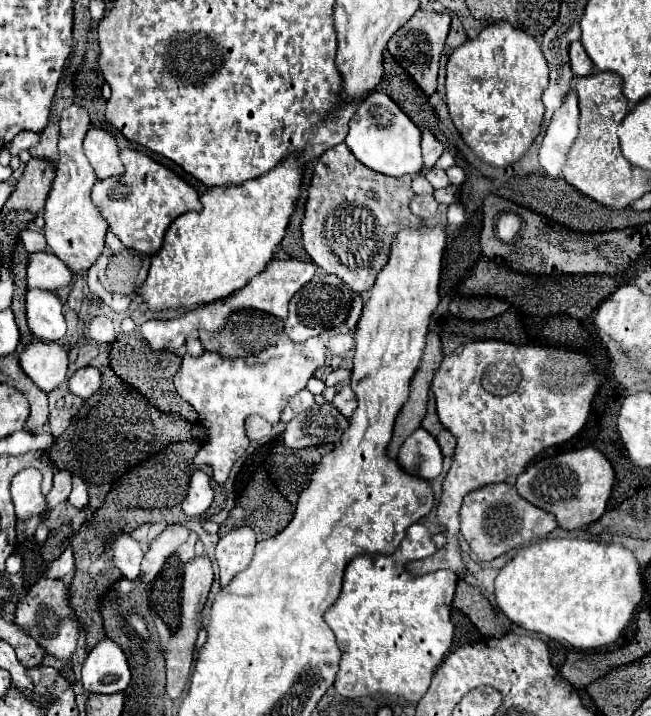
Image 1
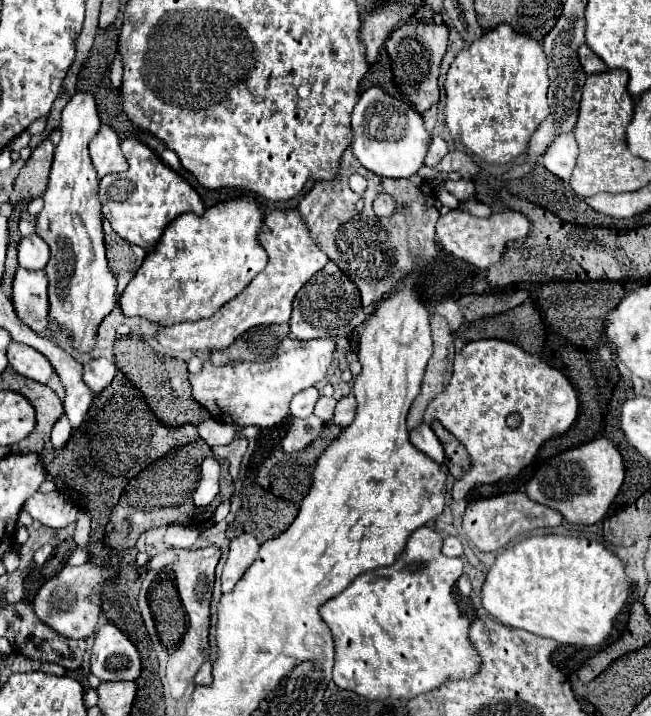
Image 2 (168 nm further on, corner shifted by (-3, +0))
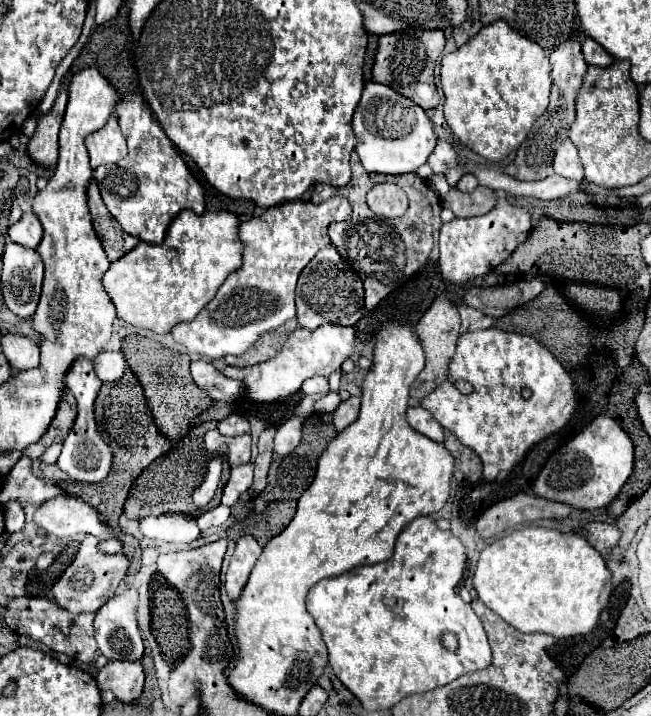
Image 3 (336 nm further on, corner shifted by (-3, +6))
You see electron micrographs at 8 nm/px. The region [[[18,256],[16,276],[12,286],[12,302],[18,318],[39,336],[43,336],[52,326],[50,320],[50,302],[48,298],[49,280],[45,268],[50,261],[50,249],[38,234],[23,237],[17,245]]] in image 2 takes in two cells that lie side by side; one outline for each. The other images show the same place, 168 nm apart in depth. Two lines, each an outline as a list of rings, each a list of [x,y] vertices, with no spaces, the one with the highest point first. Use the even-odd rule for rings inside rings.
[[[38,234],[23,237],[17,245],[17,264],[26,270],[45,271],[50,261],[50,249]]]
[[[18,265],[12,286],[12,302],[18,318],[39,336],[52,326],[45,271],[26,270]]]

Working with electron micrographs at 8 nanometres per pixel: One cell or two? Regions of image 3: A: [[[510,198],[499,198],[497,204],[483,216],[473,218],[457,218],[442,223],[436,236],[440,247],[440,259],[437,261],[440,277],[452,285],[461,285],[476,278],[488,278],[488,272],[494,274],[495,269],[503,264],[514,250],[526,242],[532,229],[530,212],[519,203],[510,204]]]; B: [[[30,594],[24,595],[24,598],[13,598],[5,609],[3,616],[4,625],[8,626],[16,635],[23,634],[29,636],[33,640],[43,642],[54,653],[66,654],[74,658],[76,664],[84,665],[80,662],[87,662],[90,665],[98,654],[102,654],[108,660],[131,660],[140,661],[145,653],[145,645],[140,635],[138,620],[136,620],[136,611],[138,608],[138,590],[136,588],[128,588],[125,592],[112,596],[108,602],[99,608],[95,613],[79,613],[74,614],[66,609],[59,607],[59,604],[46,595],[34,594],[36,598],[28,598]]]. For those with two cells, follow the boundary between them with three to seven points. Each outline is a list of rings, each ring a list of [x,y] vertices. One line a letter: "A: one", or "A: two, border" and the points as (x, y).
A: one
B: two, border (95, 613), (92, 625), (94, 627), (94, 638), (98, 653)

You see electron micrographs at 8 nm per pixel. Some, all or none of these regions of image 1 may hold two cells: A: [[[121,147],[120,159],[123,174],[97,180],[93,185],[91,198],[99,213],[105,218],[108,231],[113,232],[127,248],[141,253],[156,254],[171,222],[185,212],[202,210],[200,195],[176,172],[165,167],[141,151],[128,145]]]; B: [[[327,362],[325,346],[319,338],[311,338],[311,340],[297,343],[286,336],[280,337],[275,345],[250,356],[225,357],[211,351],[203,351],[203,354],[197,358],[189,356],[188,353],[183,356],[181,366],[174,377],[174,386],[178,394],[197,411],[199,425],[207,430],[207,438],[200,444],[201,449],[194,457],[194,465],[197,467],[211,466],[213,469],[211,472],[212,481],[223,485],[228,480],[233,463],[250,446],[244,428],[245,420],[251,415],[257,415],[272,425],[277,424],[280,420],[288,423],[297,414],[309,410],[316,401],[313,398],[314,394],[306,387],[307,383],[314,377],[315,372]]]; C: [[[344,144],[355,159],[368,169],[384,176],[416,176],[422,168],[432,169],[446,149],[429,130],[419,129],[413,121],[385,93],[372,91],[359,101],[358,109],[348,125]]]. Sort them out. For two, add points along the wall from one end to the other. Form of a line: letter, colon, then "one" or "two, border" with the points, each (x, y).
A: one
B: two, border (306, 387), (300, 389), (285, 404), (280, 419)
C: two, border (423, 129), (421, 131), (419, 147), (421, 161), (424, 166)

